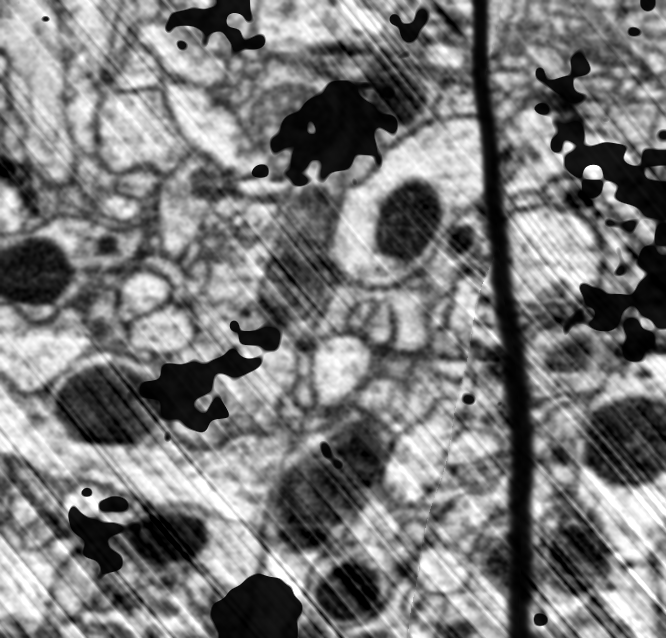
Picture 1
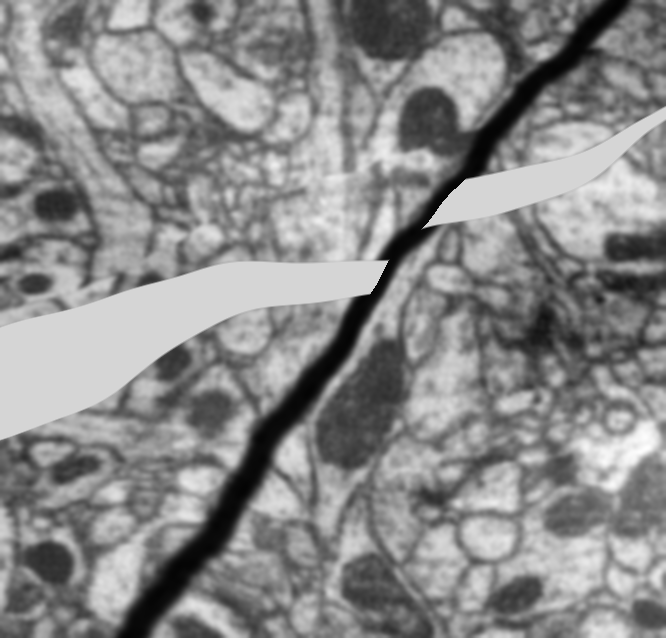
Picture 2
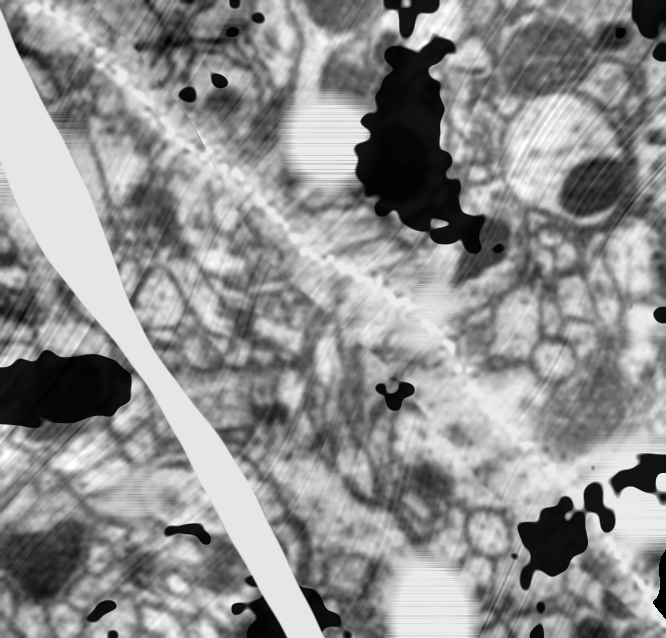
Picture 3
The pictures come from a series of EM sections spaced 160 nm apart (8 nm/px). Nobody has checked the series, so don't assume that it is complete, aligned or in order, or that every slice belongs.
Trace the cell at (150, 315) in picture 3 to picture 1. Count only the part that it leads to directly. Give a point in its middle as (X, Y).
(171, 330)

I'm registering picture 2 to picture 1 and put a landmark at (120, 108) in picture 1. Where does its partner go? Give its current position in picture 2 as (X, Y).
(110, 55)

